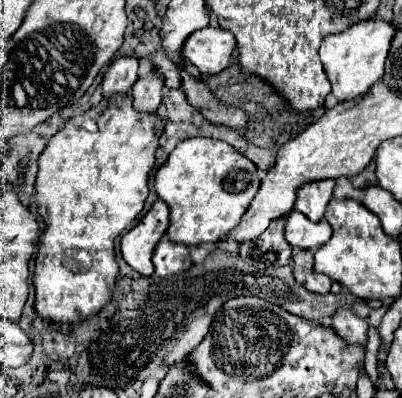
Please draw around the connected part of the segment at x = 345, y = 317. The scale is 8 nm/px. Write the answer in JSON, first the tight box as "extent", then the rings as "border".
{"extent":[332,310,368,346],"border":[[[340,310],[332,316],[332,330],[348,344],[364,346],[368,340],[368,324],[348,310]]]}

